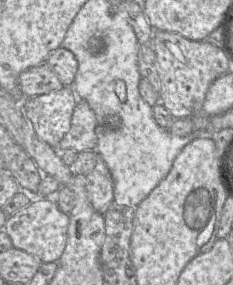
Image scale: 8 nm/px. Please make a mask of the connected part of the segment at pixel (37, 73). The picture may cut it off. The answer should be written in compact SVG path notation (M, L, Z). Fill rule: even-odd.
M46 63L31 67L19 75L19 87L25 98L47 94L62 86L56 73Z

